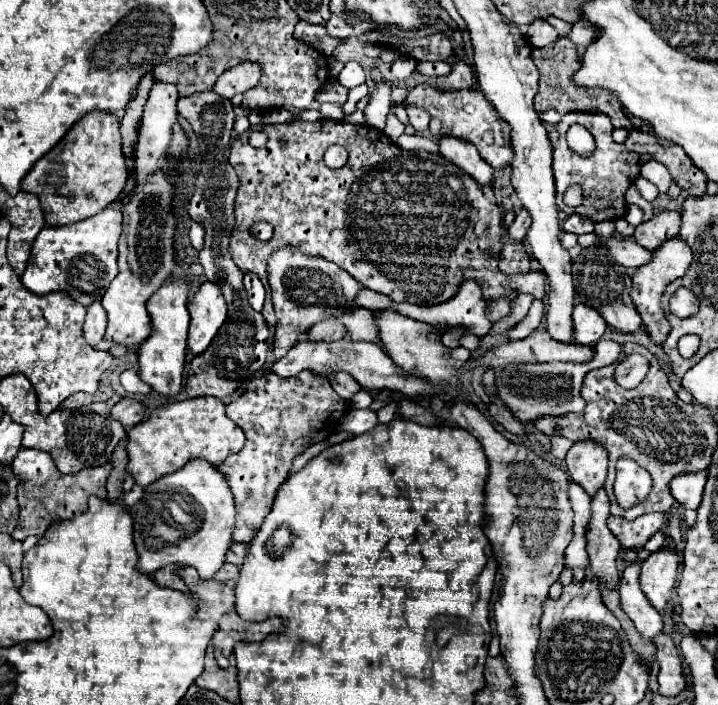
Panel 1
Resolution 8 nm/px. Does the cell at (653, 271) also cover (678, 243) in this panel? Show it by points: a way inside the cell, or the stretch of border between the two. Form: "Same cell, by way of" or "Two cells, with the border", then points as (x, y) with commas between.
Same cell, by way of (666, 259)

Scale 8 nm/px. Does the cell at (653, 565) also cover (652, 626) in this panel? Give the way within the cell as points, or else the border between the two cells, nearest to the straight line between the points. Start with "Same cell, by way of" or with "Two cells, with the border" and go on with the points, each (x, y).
Two cells, with the border (640, 563), (640, 588), (642, 589), (642, 592), (646, 595), (646, 598), (650, 600), (652, 606), (656, 608), (656, 610), (661, 614)

